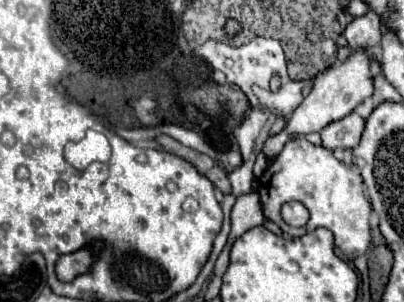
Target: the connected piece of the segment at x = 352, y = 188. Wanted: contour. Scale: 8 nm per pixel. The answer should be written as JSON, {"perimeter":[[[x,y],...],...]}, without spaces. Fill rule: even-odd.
{"perimeter":[[[304,137],[294,138],[287,142],[282,152],[262,174],[258,194],[262,200],[264,216],[270,218],[272,222],[276,222],[282,228],[282,232],[286,232],[294,238],[324,226],[334,232],[336,246],[344,254],[348,254],[346,258],[350,258],[350,260],[362,256],[370,246],[372,236],[370,236],[368,218],[370,218],[372,208],[364,194],[362,178],[354,168],[350,168],[344,162],[340,162],[338,158],[334,158],[334,154],[324,146],[314,146]],[[290,200],[298,200],[310,210],[310,220],[304,228],[292,228],[282,220],[280,206]]]}

